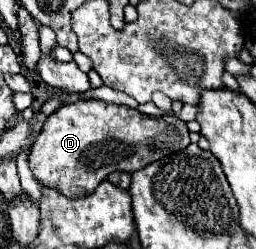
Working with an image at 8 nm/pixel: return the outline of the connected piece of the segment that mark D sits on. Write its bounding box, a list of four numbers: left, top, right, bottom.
[27,99,189,199]

